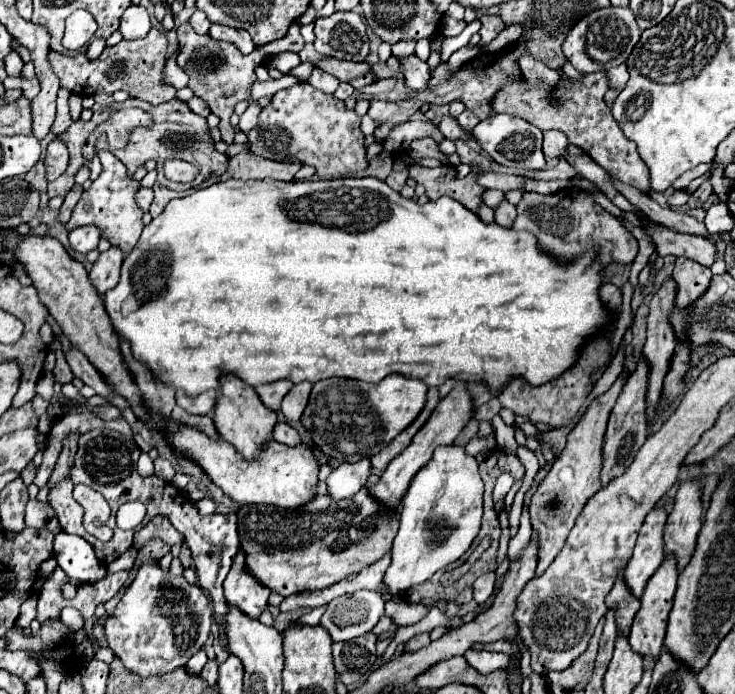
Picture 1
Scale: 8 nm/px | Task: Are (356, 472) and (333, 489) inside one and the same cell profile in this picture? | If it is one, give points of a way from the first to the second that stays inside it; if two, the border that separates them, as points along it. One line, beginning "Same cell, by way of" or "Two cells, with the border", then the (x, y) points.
Same cell, by way of (346, 480)

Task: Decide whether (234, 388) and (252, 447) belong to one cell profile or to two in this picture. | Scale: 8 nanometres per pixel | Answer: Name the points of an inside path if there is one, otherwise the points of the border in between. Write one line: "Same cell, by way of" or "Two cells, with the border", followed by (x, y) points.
Same cell, by way of (239, 402), (245, 420)

